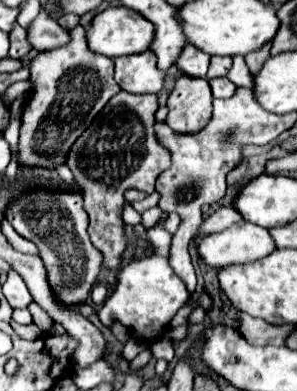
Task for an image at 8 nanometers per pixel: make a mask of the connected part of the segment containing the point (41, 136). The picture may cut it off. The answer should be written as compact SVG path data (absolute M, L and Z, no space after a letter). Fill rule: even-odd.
M76 25L68 31L70 41L62 47L38 53L30 61L32 89L26 93L26 107L20 117L18 165L56 169L64 165L76 139L90 127L102 107L120 87L114 81L112 59L96 55L84 43L84 27Z

